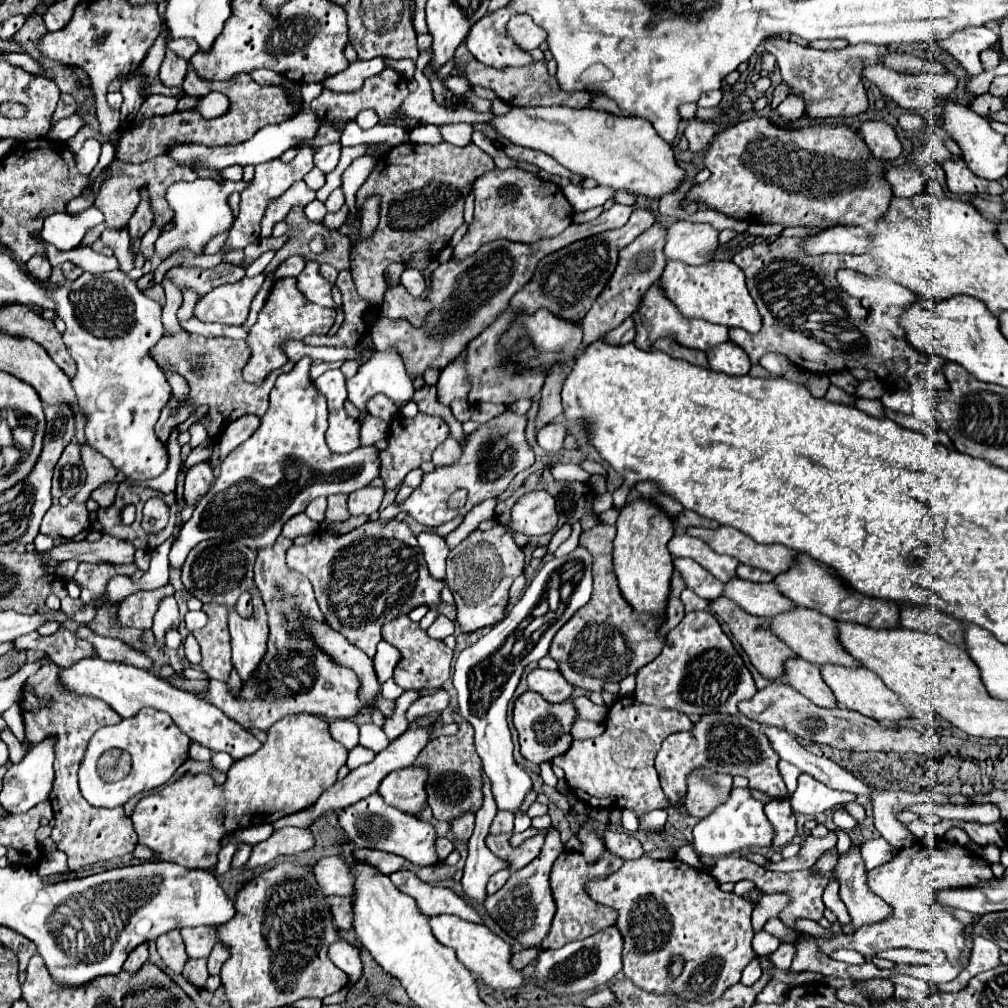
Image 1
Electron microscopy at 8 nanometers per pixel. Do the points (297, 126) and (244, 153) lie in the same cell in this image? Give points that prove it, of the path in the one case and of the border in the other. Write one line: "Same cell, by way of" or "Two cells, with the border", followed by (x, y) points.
Same cell, by way of (270, 144)

